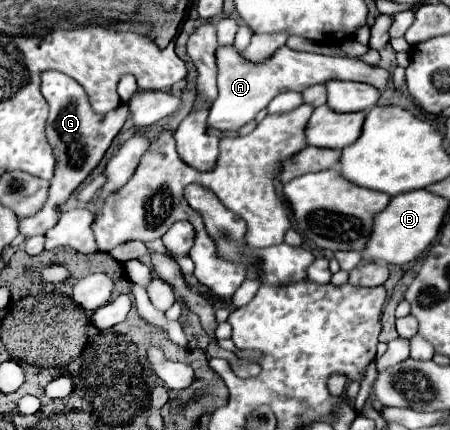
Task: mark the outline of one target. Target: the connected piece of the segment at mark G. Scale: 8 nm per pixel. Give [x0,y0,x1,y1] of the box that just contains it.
[19,72,127,236]

